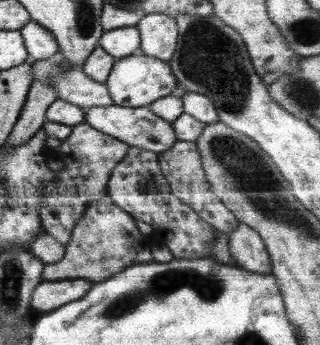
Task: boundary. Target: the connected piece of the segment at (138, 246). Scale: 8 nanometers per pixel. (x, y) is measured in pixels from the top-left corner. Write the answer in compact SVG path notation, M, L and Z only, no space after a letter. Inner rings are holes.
M106 194L102 199L97 199L88 204L82 218L76 223L74 233L71 235L71 241L66 245L64 257L56 263L47 264L44 267L44 281L88 279L94 284L103 282L105 279L112 278L116 274L122 273L127 267L135 266L139 263L152 261L152 251L150 245L146 245L146 237L138 231L134 219L130 214L117 205L114 200Z

